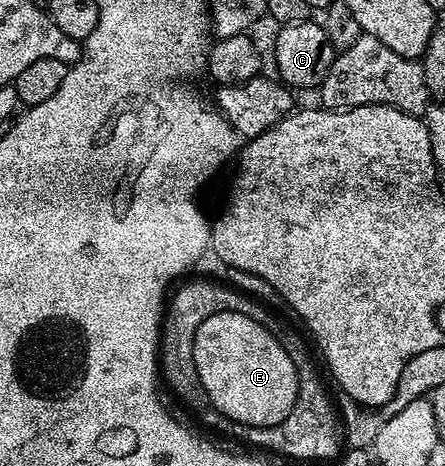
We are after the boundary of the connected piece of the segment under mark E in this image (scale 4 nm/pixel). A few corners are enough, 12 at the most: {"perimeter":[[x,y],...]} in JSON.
{"perimeter":[[244,312],[200,321],[193,356],[211,408],[274,427],[298,374]]}

